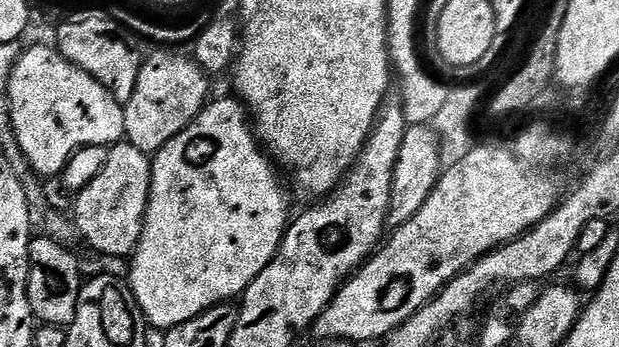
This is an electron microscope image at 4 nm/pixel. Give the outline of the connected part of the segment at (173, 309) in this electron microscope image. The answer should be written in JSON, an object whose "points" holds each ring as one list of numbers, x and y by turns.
{"points":[[236,97,217,98,206,105,201,114,191,123,179,136,171,139,162,150,158,150,152,155,153,175,151,176,151,188,149,189,149,203,145,213,145,227,141,233,141,239,136,250,131,255,129,262,129,274,127,281,139,308,145,314,145,321,150,327,167,331,172,326,183,324,195,316,199,316,204,310,209,310,212,306,232,303,240,299,247,287,267,268,267,264,275,256,275,252,281,246,281,241,285,235,285,227,291,221,289,214,289,198,285,195,285,186,281,183,282,175,278,167,271,161,270,155,259,145,259,139,251,125,250,115,244,105]]}

